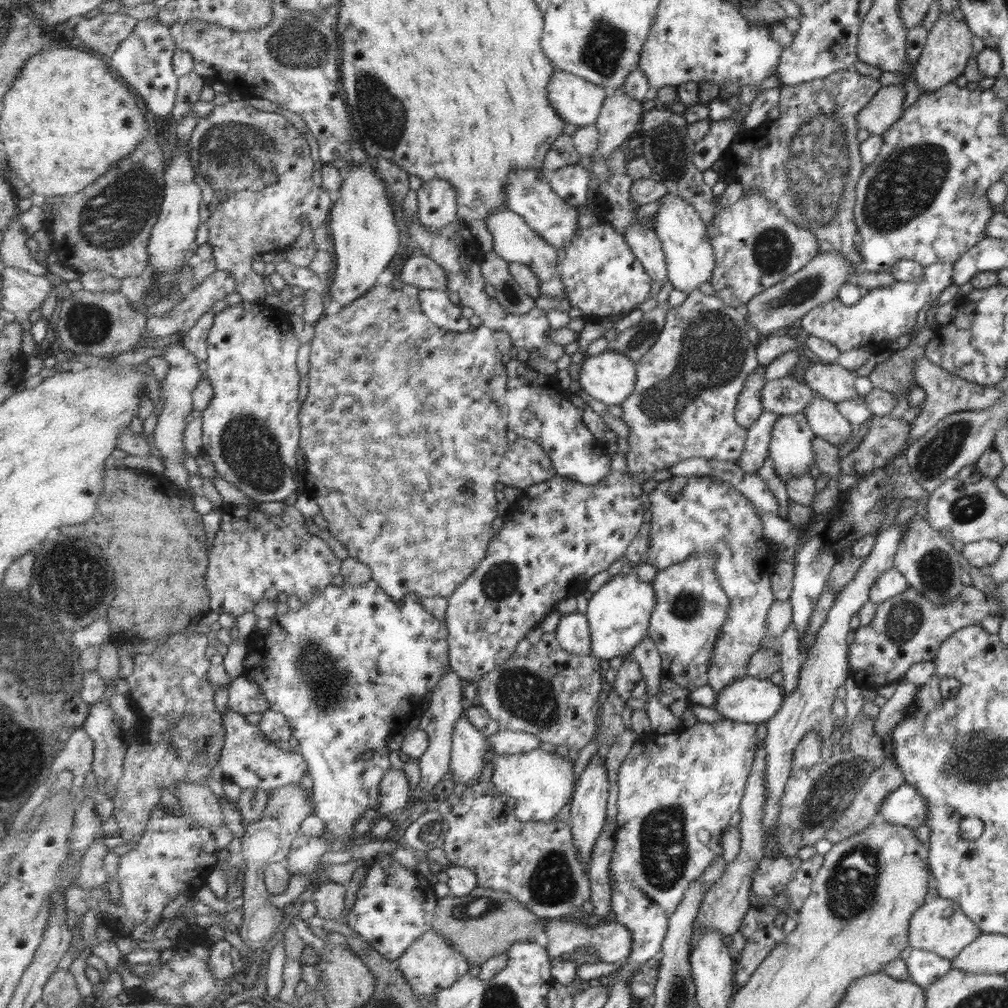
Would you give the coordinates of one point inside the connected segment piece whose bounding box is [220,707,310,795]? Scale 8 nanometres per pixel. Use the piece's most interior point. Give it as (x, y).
(250, 759)

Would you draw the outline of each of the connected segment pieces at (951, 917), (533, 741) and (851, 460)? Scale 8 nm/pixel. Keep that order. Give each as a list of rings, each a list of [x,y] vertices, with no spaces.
[[[935,896],[916,908],[910,916],[907,944],[911,948],[934,952],[946,959],[952,959],[964,946],[981,934],[983,932],[976,927],[976,924],[973,924],[973,921],[969,920],[968,916],[965,916],[964,912],[961,912],[956,902]]]
[[[499,731],[488,737],[488,746],[494,748],[494,756],[526,753],[539,748],[541,740],[529,732]]]
[[[891,413],[885,416],[870,416],[870,425],[860,443],[840,459],[840,471],[845,474],[863,474],[875,468],[883,468],[887,460],[894,458],[905,444],[910,424],[895,418]]]

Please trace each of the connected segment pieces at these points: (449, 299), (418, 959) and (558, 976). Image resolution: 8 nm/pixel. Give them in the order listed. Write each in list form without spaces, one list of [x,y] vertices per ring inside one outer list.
[[[420,289],[417,295],[424,313],[441,328],[458,333],[469,333],[471,322],[461,314],[460,304],[449,290]]]
[[[434,928],[415,941],[396,961],[413,990],[423,997],[435,996],[442,988],[449,988],[457,982],[465,981],[471,965],[466,956],[456,949],[456,945],[451,944]]]
[[[570,917],[565,919],[551,920],[546,926],[546,948],[549,956],[552,957],[552,975],[557,983],[571,986],[578,982],[578,964],[574,961],[574,952],[579,949],[598,949],[598,955],[603,962],[616,963],[620,960],[627,960],[632,954],[633,935],[632,932],[620,922],[604,922],[594,924],[592,922],[579,923],[570,921]]]

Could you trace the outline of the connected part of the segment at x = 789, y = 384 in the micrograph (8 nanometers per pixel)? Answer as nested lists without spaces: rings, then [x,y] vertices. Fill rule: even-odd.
[[[785,375],[767,381],[760,392],[760,400],[763,400],[763,410],[767,412],[792,415],[802,414],[809,399],[815,395],[819,394],[799,379],[792,379]]]

